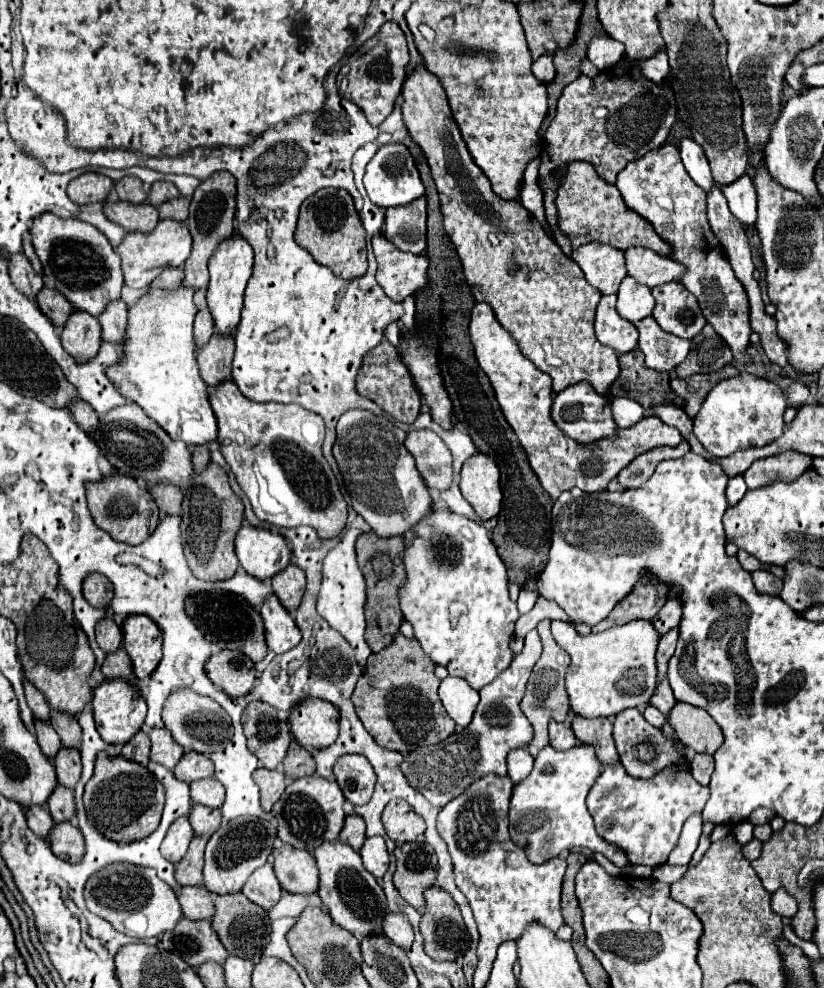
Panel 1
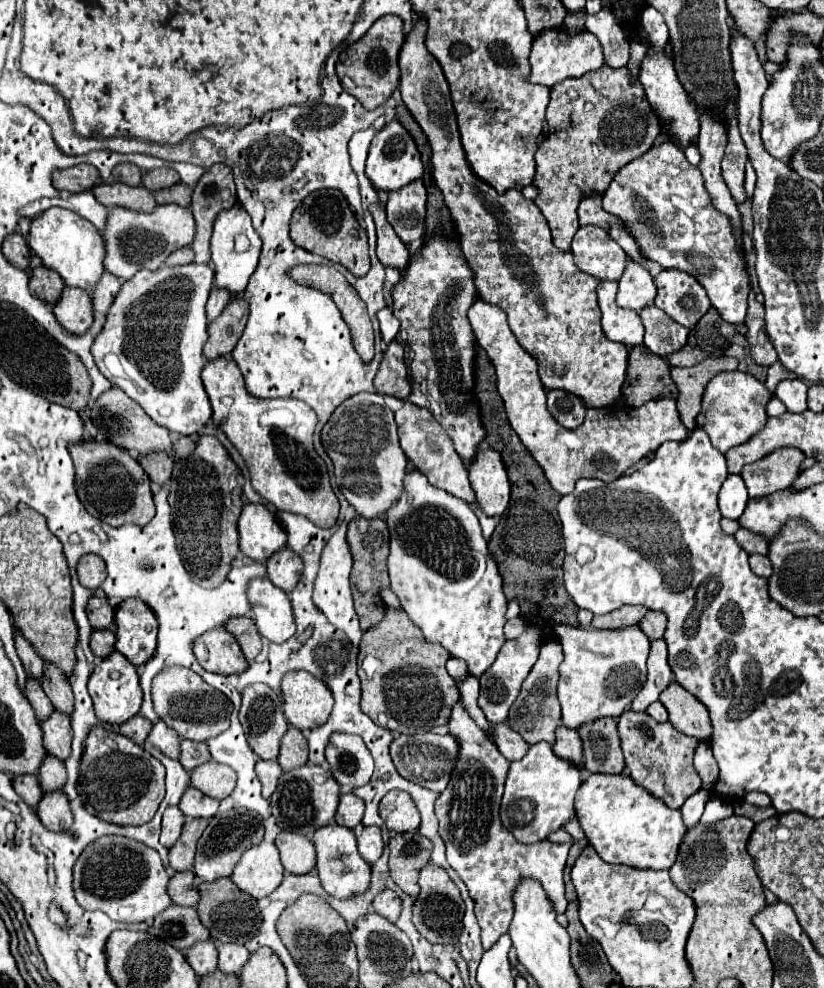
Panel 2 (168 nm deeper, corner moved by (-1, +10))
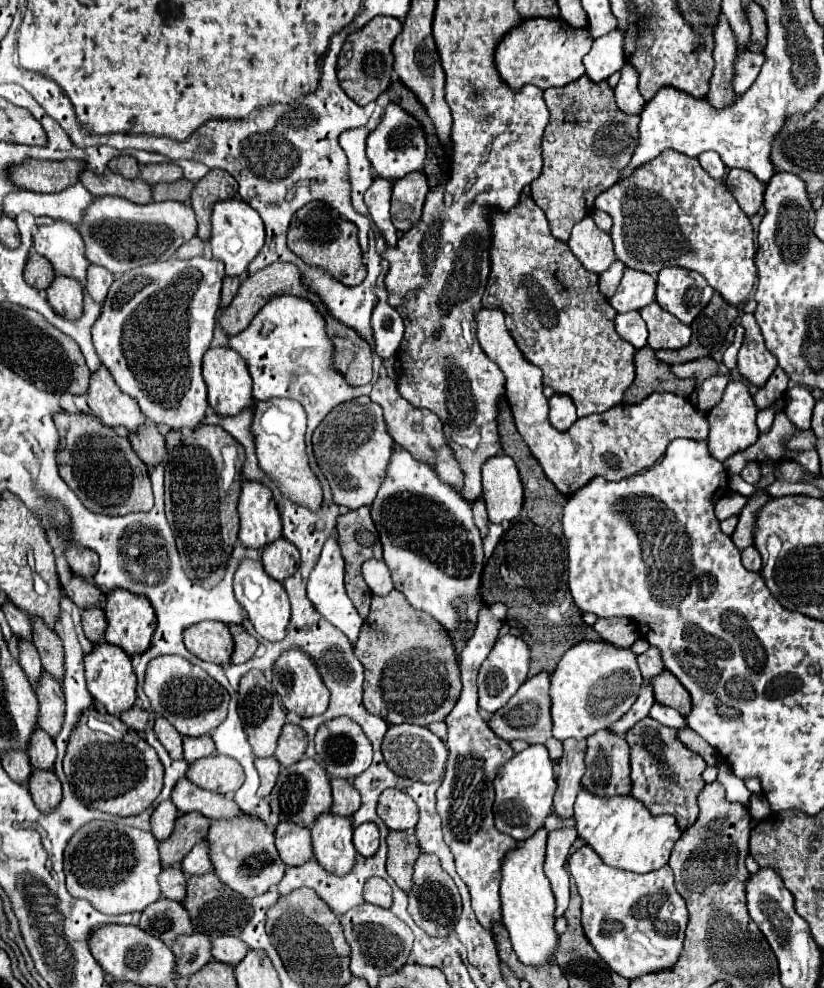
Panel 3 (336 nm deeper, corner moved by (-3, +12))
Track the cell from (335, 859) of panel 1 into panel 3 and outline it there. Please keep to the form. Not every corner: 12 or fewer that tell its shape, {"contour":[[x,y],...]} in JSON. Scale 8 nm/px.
{"contour":[[330,812],[310,828],[326,872],[346,876],[356,862],[350,818]]}

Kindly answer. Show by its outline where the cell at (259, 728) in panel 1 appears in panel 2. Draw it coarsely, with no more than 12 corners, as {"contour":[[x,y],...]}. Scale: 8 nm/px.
{"contour":[[266,684],[242,690],[240,724],[262,760],[278,756],[288,722]]}

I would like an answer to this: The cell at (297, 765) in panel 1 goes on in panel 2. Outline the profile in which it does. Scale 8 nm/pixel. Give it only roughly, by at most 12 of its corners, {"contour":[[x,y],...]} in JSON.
{"contour":[[290,726],[280,742],[278,764],[294,770],[308,762],[308,742]]}

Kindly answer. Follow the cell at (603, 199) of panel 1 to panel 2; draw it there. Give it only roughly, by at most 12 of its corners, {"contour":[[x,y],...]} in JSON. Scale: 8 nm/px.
{"contour":[[586,196],[578,206],[580,226],[622,226],[602,210],[600,196]]}

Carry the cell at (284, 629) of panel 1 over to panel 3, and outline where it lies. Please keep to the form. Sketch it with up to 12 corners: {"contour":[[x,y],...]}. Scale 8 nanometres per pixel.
{"contour":[[242,560],[234,594],[264,640],[290,622],[282,582],[260,560]]}

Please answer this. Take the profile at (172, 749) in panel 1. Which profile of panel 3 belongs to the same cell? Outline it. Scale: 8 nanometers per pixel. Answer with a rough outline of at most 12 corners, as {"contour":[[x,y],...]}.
{"contour":[[158,716],[154,734],[174,760],[182,758],[182,736]]}

